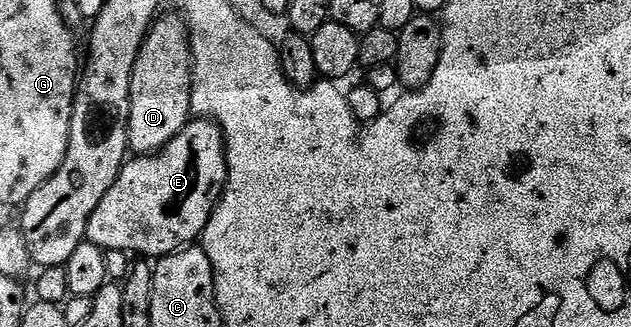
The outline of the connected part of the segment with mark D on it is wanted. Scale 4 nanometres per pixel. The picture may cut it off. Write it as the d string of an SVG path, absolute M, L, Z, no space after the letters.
M180 16L154 20L145 42L141 45L135 59L131 75L131 111L129 112L129 147L134 154L148 155L158 153L165 144L191 119L191 91L193 90L193 49L189 46L189 27Z

